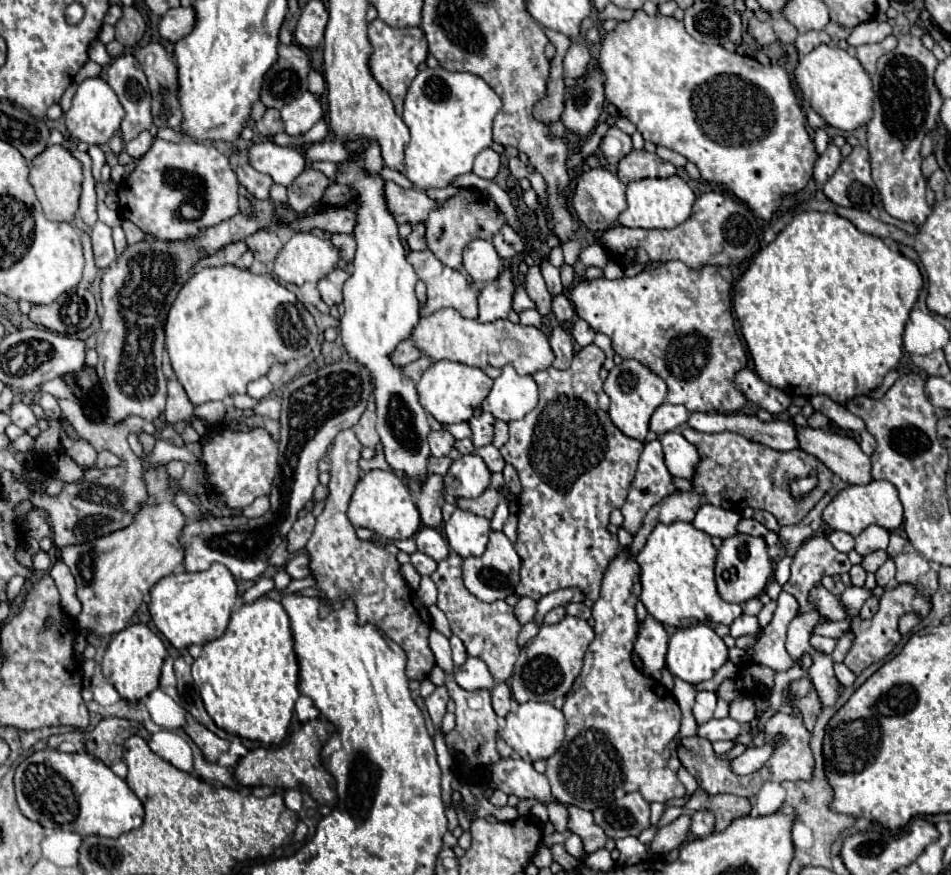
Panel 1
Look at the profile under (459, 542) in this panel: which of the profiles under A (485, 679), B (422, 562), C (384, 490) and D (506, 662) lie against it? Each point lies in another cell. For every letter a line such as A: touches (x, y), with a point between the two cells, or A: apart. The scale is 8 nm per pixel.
A: apart
B: apart
C: apart
D: touches (457, 554)

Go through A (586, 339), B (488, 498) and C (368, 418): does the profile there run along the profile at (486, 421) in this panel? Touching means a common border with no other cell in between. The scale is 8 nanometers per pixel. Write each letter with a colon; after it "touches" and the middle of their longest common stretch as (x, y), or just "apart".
A: apart
B: apart
C: apart

